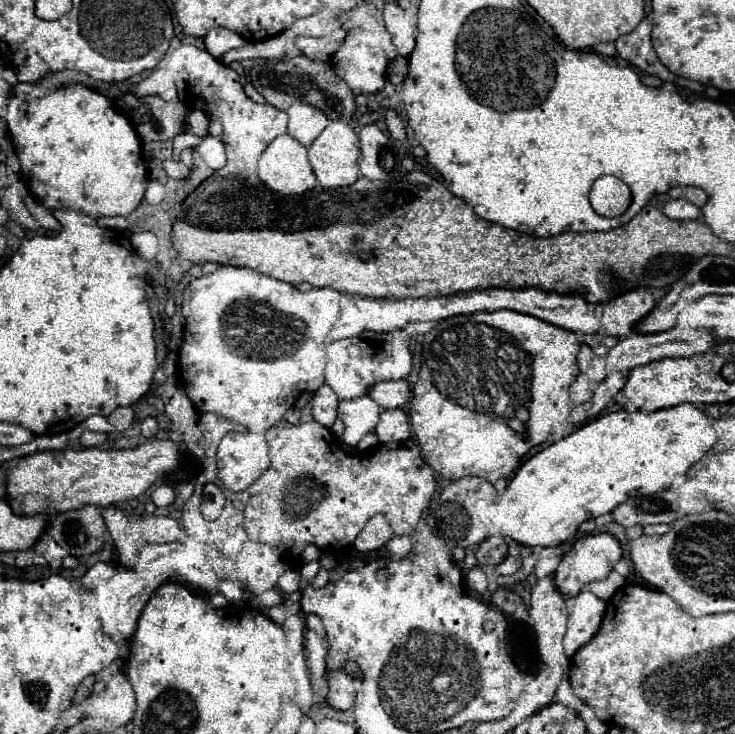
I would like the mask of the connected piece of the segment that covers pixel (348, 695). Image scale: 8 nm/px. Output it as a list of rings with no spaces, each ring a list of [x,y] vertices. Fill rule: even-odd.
[[[342,669],[324,671],[324,679],[328,683],[328,695],[324,701],[336,711],[350,709],[354,705],[354,697],[356,697],[354,681]]]

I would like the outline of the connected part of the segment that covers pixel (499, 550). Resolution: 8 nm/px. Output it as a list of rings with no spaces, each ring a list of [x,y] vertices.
[[[486,539],[480,543],[476,555],[480,565],[498,565],[508,557],[508,543],[502,539]]]

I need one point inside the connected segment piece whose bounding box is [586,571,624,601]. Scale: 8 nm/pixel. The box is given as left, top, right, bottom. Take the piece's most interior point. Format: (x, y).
(605, 588)

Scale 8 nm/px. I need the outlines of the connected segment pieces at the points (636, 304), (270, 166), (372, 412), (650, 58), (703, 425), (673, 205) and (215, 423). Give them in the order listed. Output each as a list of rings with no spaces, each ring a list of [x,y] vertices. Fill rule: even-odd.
[[[632,289],[606,303],[602,311],[602,325],[610,335],[626,335],[630,333],[632,323],[644,313],[648,313],[656,304],[651,291]]]
[[[288,133],[278,135],[258,161],[258,177],[282,195],[302,195],[317,185],[306,151],[308,149]]]
[[[360,395],[356,399],[346,399],[338,403],[338,417],[345,425],[342,441],[352,447],[356,447],[358,441],[374,429],[378,423],[380,407],[368,397]]]
[[[648,13],[636,31],[632,31],[630,35],[624,35],[616,41],[616,51],[622,59],[630,61],[640,71],[660,77],[660,59],[656,57],[656,53],[652,49],[650,31],[652,31],[652,17]]]
[[[680,403],[676,407],[662,407],[654,411],[618,409],[600,415],[564,439],[558,439],[544,451],[530,457],[514,475],[508,489],[494,505],[500,533],[526,545],[554,545],[572,539],[578,525],[590,517],[612,513],[628,497],[652,495],[670,487],[676,475],[686,475],[716,445],[714,419],[694,403]]]
[[[672,199],[664,207],[664,213],[670,219],[696,219],[696,217],[700,217],[700,209],[694,203],[690,203],[688,199]]]
[[[204,411],[200,415],[200,433],[202,433],[202,439],[204,443],[208,445],[208,453],[212,455],[220,437],[224,437],[228,431],[232,431],[232,421],[218,415],[218,413],[212,413],[212,411]]]

